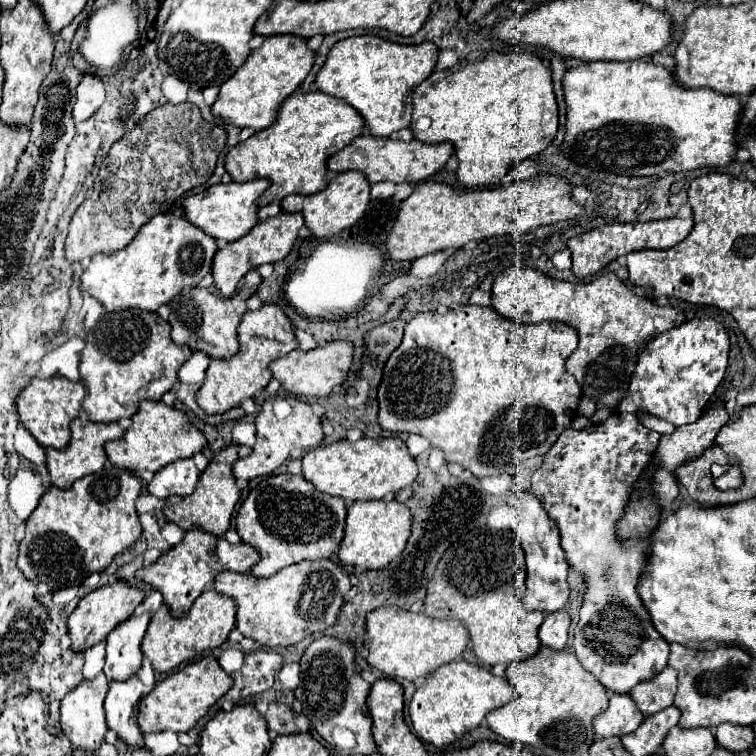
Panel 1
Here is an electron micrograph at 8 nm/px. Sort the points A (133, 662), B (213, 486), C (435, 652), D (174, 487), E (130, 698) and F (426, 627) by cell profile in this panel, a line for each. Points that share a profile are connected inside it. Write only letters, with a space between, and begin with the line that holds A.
A
B
C F
D
E

